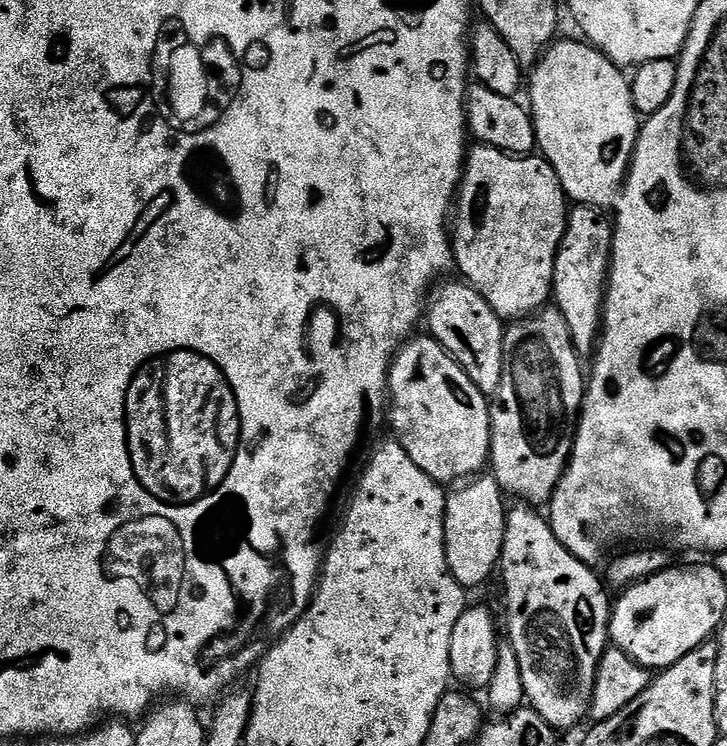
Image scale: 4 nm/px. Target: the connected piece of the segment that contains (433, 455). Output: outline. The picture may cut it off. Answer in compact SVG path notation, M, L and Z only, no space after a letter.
M423 335L409 339L401 347L388 372L392 428L396 431L395 439L406 450L406 454L414 458L414 462L420 469L426 470L426 474L430 474L430 478L434 478L442 486L449 486L448 484L452 483L455 485L457 482L467 481L483 473L489 463L492 451L490 434L492 409L489 397L483 396L478 386L470 382L470 378L455 358L438 341L432 339L431 335Z

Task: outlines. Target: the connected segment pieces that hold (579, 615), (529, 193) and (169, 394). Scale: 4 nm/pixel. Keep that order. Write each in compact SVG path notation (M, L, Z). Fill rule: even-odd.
M516 502L507 509L508 513L508 521L506 522L506 534L504 535L504 545L502 546L502 554L500 555L500 562L498 565L498 576L501 576L504 579L504 596L508 599L508 640L512 643L512 648L510 648L511 655L514 655L518 658L518 666L522 666L522 686L524 687L524 695L526 697L527 703L534 709L538 710L538 714L542 714L542 718L546 718L546 722L550 722L550 726L557 730L563 730L563 728L572 728L576 723L579 722L583 716L587 717L589 715L590 709L592 707L592 687L594 686L594 682L596 681L596 668L600 664L600 660L604 657L604 649L609 647L610 637L608 634L608 618L610 615L610 596L608 600L608 596L604 593L605 585L602 583L600 585L600 580L595 576L593 569L589 567L587 564L583 564L581 560L575 556L574 554L570 554L570 550L566 550L566 546L562 546L562 542L557 538L557 536L552 532L552 525L550 523L549 517L547 515L544 516L543 511L537 510L533 505L526 504L523 502Z
M477 143L475 147L467 153L464 161L464 177L460 179L458 189L458 199L454 204L454 227L450 232L452 242L452 255L454 257L455 267L460 267L460 272L465 281L472 285L474 290L478 290L478 294L482 294L482 298L486 298L486 302L490 302L490 306L500 316L501 321L515 322L531 317L540 311L549 303L552 296L552 279L554 278L554 262L558 254L558 246L564 237L564 231L568 225L568 213L570 211L570 201L564 195L564 187L562 182L558 182L558 174L554 170L554 166L550 166L550 162L539 154L529 154L527 156L513 156L510 152L503 152L497 148L492 148L489 144Z
M169 349L164 352L157 352L151 358L146 358L140 365L137 365L134 373L130 376L130 390L126 388L123 394L122 407L120 407L123 432L128 434L126 440L132 442L132 452L128 452L128 464L134 466L134 480L140 484L140 488L158 502L161 507L174 509L176 502L180 502L180 510L191 510L194 506L199 506L202 494L206 490L206 484L210 484L214 478L228 476L234 471L234 462L239 462L243 450L245 449L245 416L240 393L236 392L234 385L231 384L231 376L224 372L223 365L219 361L207 357L199 349Z

